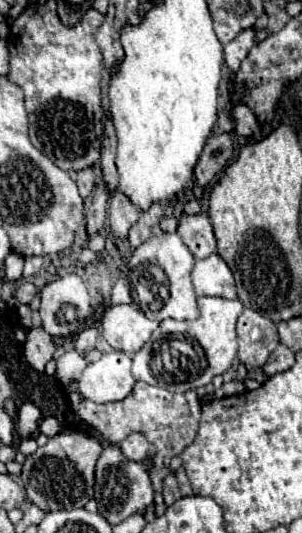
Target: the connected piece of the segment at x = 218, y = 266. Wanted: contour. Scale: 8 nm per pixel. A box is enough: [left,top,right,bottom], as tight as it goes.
[192,253,236,299]

